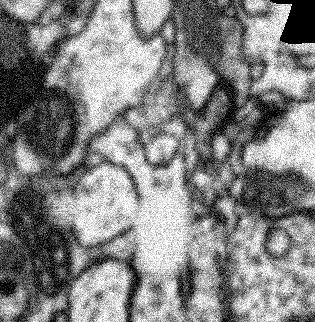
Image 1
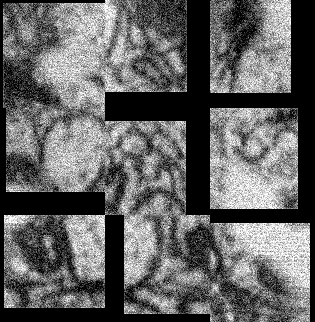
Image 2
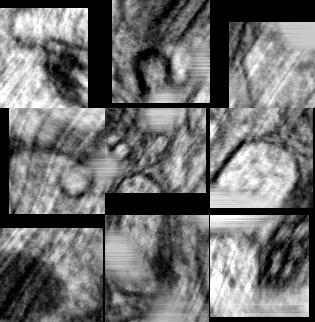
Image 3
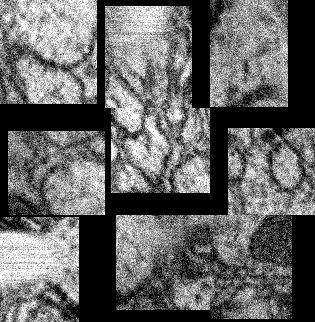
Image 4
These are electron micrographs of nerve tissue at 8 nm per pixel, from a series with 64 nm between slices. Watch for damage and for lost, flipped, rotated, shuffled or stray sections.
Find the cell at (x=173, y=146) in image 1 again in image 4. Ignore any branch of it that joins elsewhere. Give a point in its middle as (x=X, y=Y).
(x=128, y=110)

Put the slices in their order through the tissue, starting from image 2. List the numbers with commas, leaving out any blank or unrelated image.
2, 4, 3, 1

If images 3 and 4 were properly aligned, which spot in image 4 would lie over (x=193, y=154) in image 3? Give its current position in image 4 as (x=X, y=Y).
(x=139, y=137)

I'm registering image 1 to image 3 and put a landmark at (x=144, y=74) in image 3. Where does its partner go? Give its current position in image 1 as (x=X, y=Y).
(x=230, y=98)

